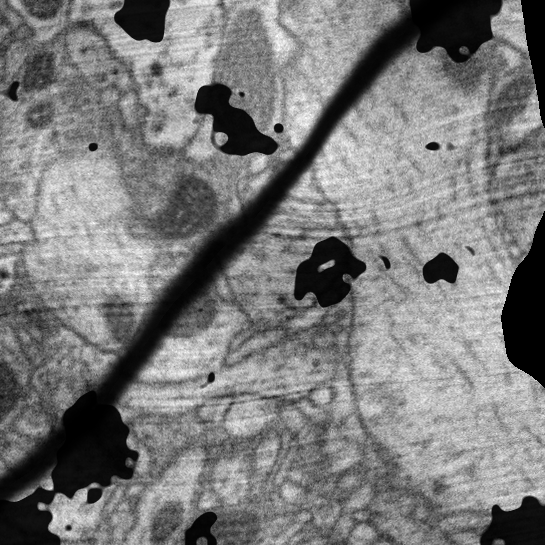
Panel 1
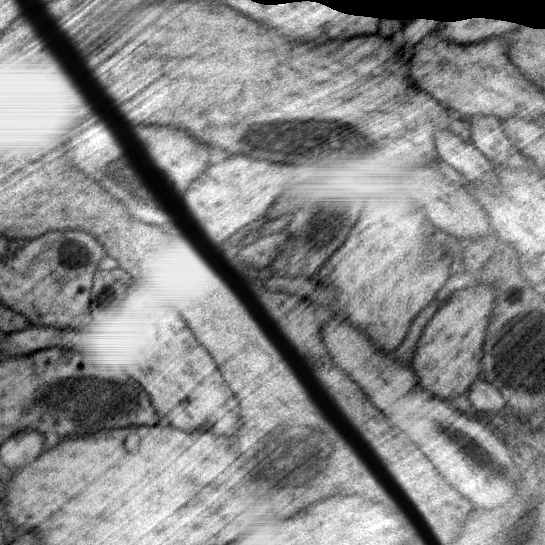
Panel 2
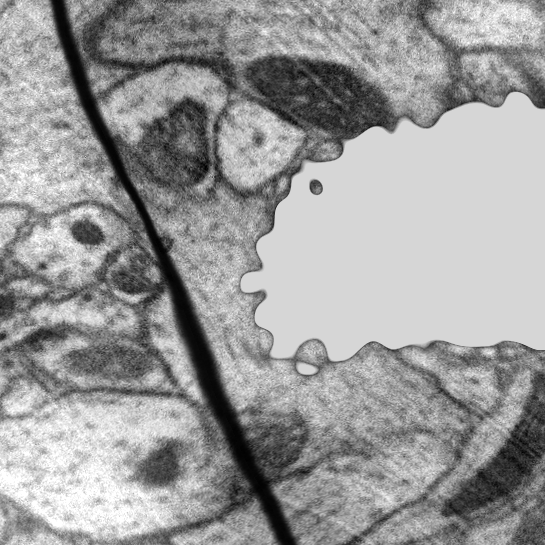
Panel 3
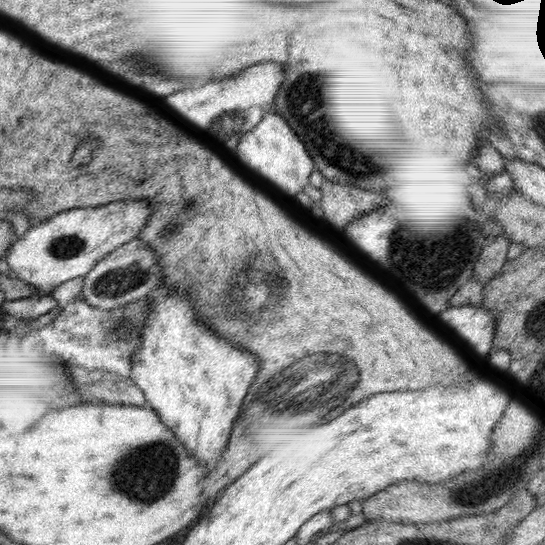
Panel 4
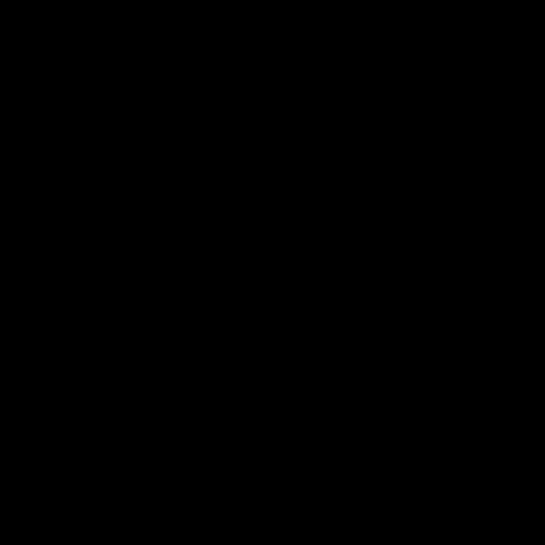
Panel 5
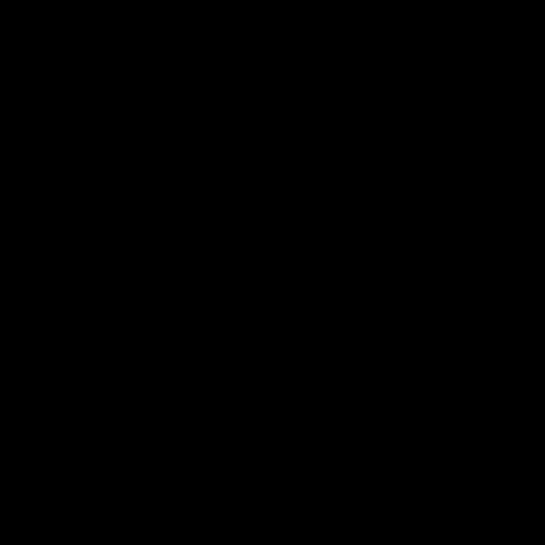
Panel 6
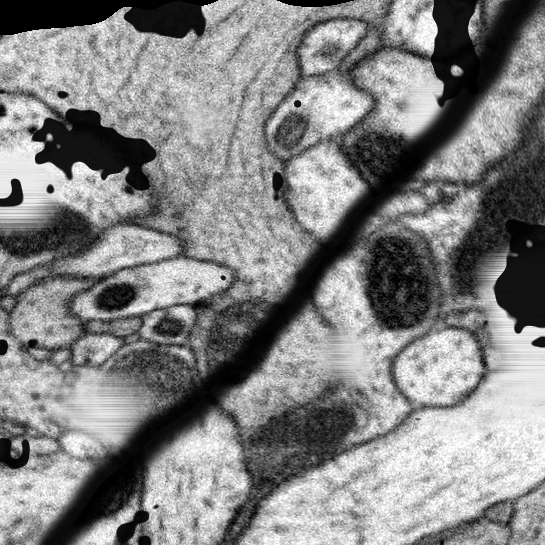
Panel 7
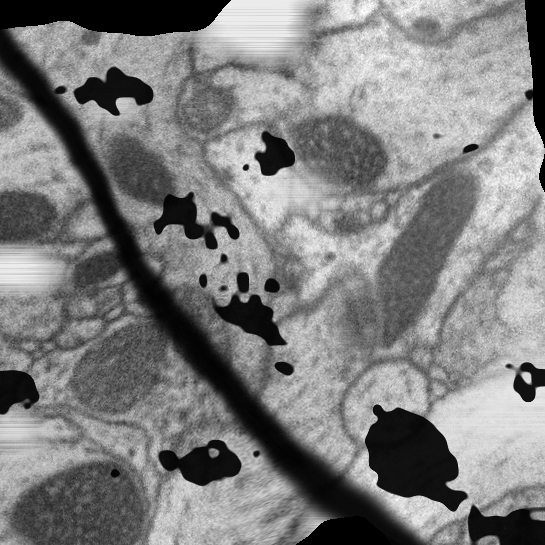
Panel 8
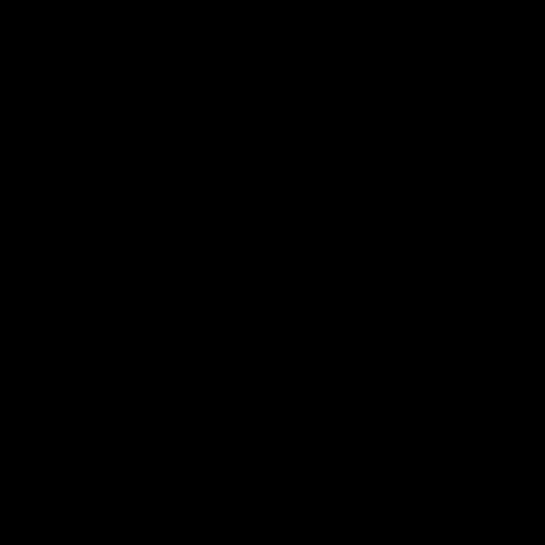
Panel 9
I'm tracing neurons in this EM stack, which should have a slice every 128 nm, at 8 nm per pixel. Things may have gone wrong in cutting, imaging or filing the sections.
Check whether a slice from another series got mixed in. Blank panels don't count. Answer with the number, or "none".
1

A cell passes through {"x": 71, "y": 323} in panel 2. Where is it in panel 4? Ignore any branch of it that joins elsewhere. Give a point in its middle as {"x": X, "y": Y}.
{"x": 65, "y": 247}

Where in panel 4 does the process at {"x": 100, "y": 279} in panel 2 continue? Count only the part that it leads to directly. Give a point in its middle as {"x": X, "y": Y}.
{"x": 123, "y": 276}

